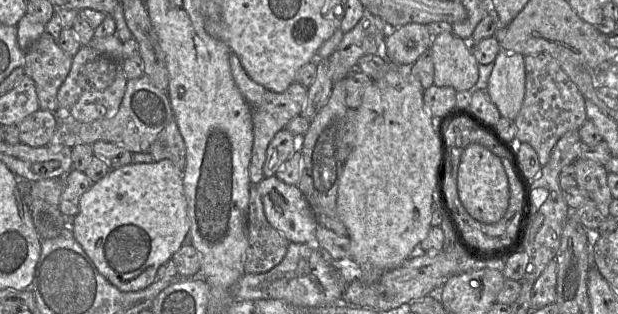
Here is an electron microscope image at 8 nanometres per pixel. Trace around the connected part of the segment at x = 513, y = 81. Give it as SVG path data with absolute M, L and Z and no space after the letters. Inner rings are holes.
M501 50L488 80L486 92L501 117L514 120L525 95L524 57Z

